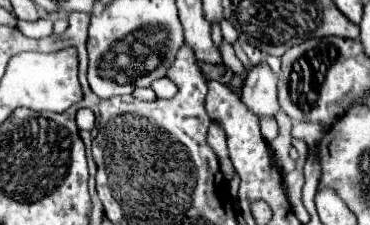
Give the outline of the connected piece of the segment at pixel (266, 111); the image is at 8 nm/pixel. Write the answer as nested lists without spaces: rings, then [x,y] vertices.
[[[266,62],[252,68],[242,88],[242,102],[258,118],[274,118],[280,110],[276,98],[276,74]]]

